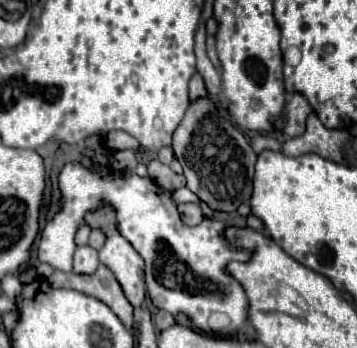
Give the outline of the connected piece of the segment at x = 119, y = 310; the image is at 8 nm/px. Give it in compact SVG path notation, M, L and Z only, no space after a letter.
M101 264L93 276L79 276L73 272L55 270L47 278L47 282L53 288L71 288L71 290L77 290L77 292L83 292L87 296L101 300L117 314L117 318L123 322L127 330L133 328L133 306L127 300L121 284L117 282L117 278L113 276L113 272L107 266Z

